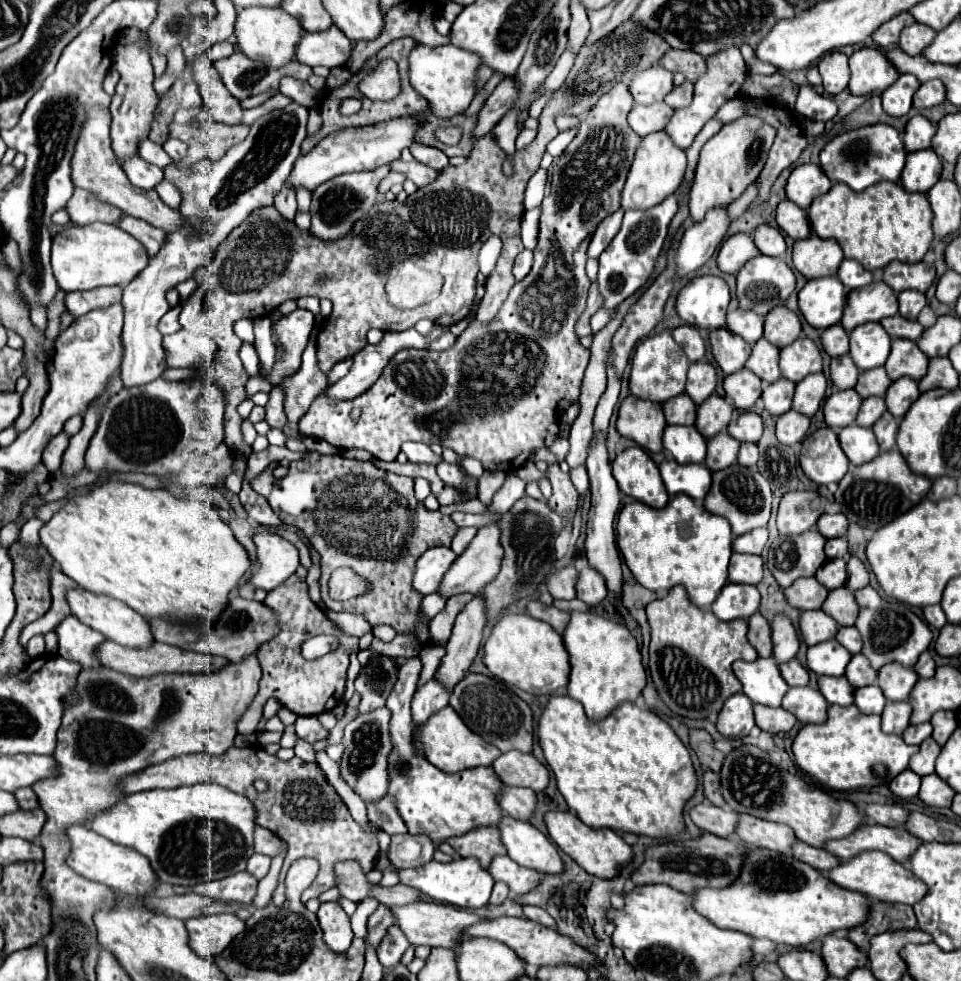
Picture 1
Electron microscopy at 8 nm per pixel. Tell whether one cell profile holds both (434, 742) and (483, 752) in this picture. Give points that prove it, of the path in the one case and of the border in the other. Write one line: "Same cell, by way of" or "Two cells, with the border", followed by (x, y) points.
Same cell, by way of (438, 740)

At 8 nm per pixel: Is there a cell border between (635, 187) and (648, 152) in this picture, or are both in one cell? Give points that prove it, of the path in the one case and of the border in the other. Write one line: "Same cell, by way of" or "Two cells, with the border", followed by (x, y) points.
Same cell, by way of (640, 170)

